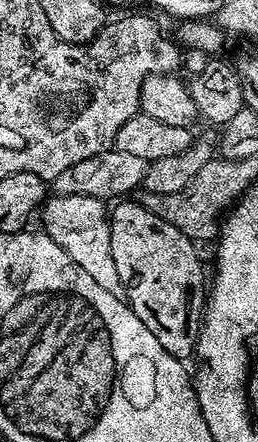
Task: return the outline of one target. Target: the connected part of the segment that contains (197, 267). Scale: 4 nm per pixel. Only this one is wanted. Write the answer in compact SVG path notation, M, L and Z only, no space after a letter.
M121 201L117 208L109 211L109 228L111 229L111 257L115 257L115 269L119 272L119 281L125 290L124 298L129 304L129 308L135 313L135 317L139 317L139 321L143 321L143 325L147 325L147 329L151 329L151 334L159 341L159 345L163 345L163 349L167 349L167 353L171 353L176 359L185 361L194 354L197 338L201 332L201 321L205 314L205 300L207 298L207 271L205 275L205 267L201 264L201 259L197 256L198 244L194 240L189 239L182 231L175 229L175 225L171 225L167 221L163 221L163 217L159 217L155 213L148 211L139 201L133 203L125 203L129 201Z

